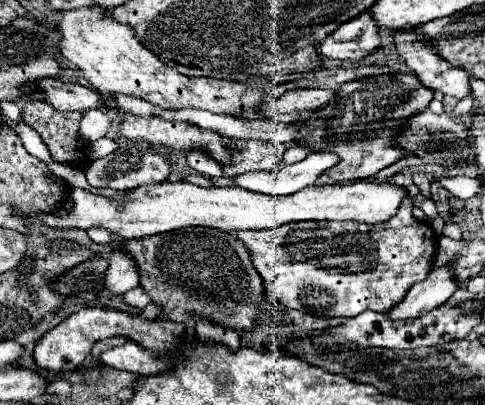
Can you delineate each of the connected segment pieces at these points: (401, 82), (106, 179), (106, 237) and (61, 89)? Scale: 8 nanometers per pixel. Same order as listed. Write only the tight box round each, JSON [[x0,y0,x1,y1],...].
[[298,74,434,182],[86,144,170,190],[88,228,114,244],[40,80,104,112]]

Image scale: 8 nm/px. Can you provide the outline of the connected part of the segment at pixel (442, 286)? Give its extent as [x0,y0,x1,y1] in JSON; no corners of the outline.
[388,268,458,322]

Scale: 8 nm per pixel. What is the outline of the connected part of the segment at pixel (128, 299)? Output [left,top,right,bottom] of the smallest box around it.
[124,286,150,310]

